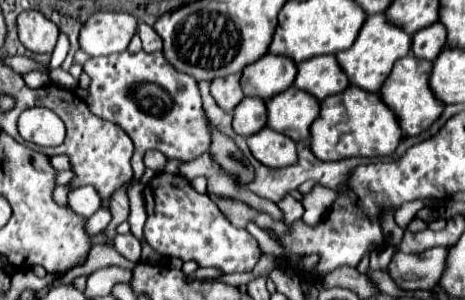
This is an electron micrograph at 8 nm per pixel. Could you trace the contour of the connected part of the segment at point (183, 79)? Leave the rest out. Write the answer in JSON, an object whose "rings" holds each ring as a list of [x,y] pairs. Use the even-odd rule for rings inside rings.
{"rings":[[[120,52],[100,58],[90,58],[84,64],[84,72],[90,76],[90,96],[86,104],[90,110],[108,120],[118,124],[134,142],[132,154],[132,170],[134,176],[128,186],[130,198],[130,218],[128,224],[132,226],[132,234],[144,242],[144,198],[142,198],[142,174],[144,174],[144,152],[146,150],[160,150],[170,160],[194,160],[202,156],[210,148],[210,134],[206,128],[206,118],[202,110],[198,82],[176,70],[162,52]]]}

